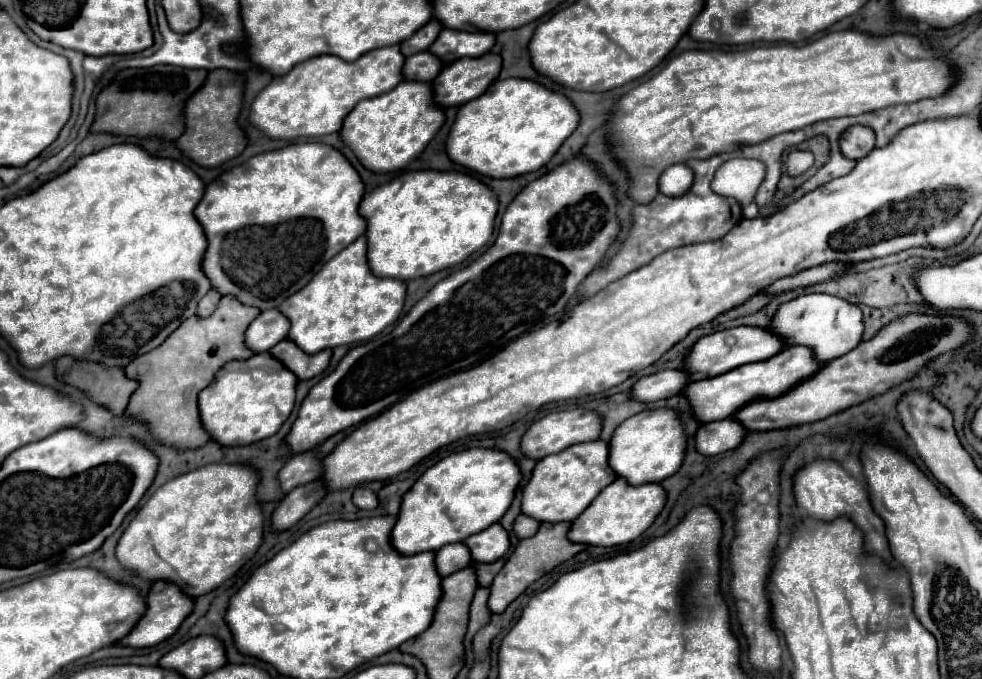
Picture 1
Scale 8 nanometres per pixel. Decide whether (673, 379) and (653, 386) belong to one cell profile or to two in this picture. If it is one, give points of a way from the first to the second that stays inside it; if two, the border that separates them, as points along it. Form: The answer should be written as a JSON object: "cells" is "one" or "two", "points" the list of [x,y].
{"cells":"one","points":[[663,384]]}

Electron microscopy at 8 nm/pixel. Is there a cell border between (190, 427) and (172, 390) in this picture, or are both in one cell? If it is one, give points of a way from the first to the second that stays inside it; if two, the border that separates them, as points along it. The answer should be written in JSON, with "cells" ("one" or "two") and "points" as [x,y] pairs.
{"cells":"one","points":[[172,411]]}

